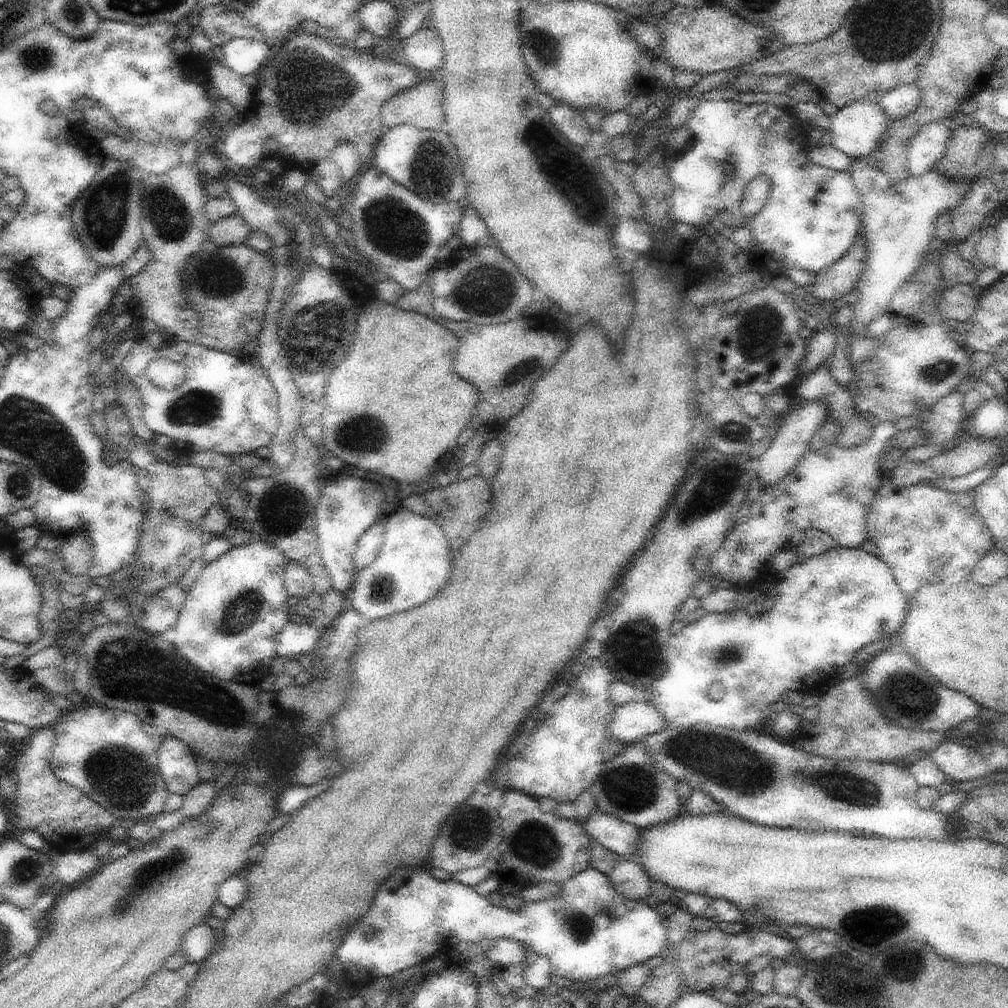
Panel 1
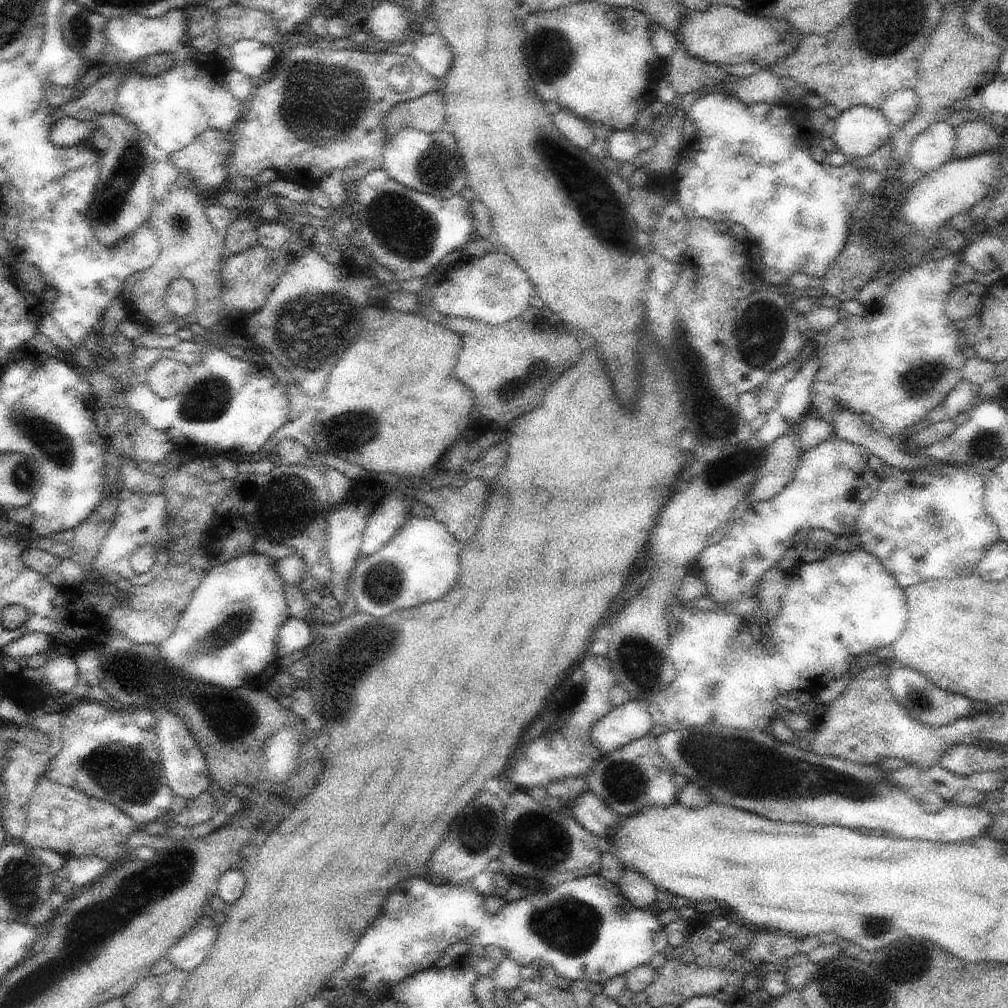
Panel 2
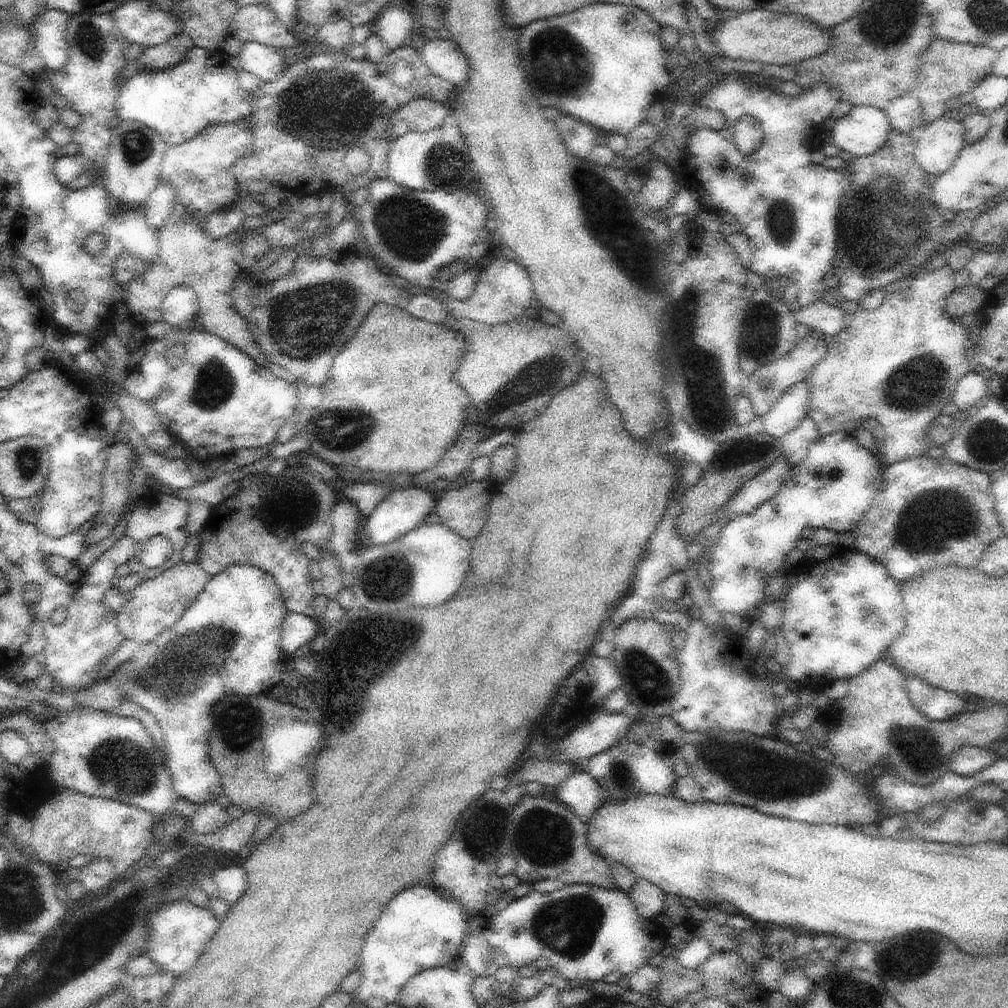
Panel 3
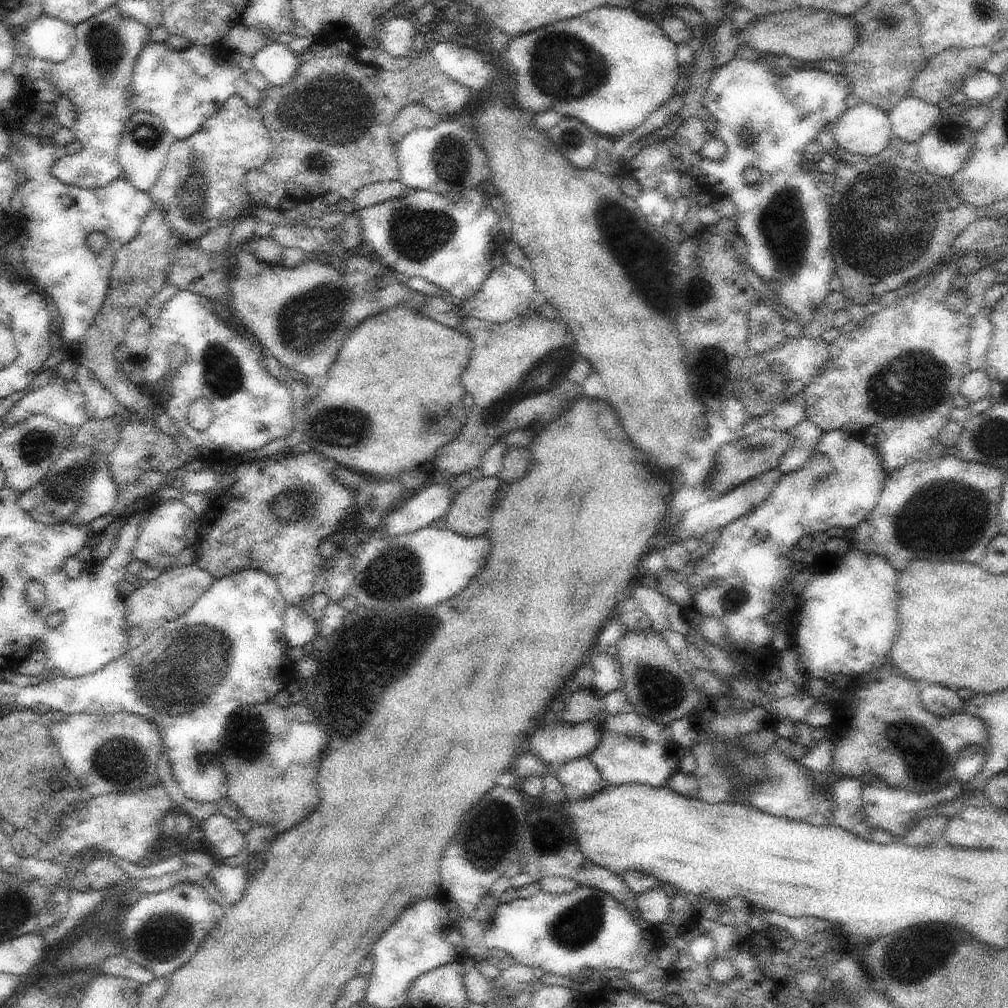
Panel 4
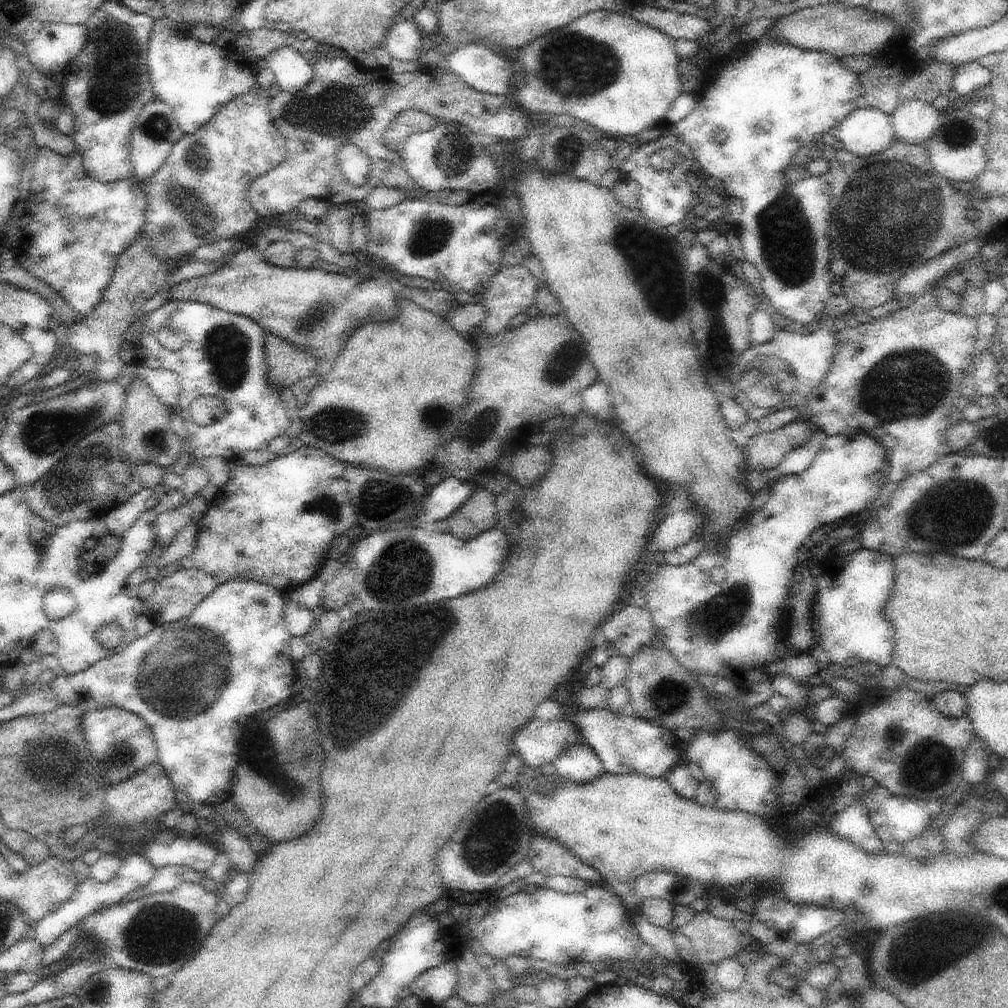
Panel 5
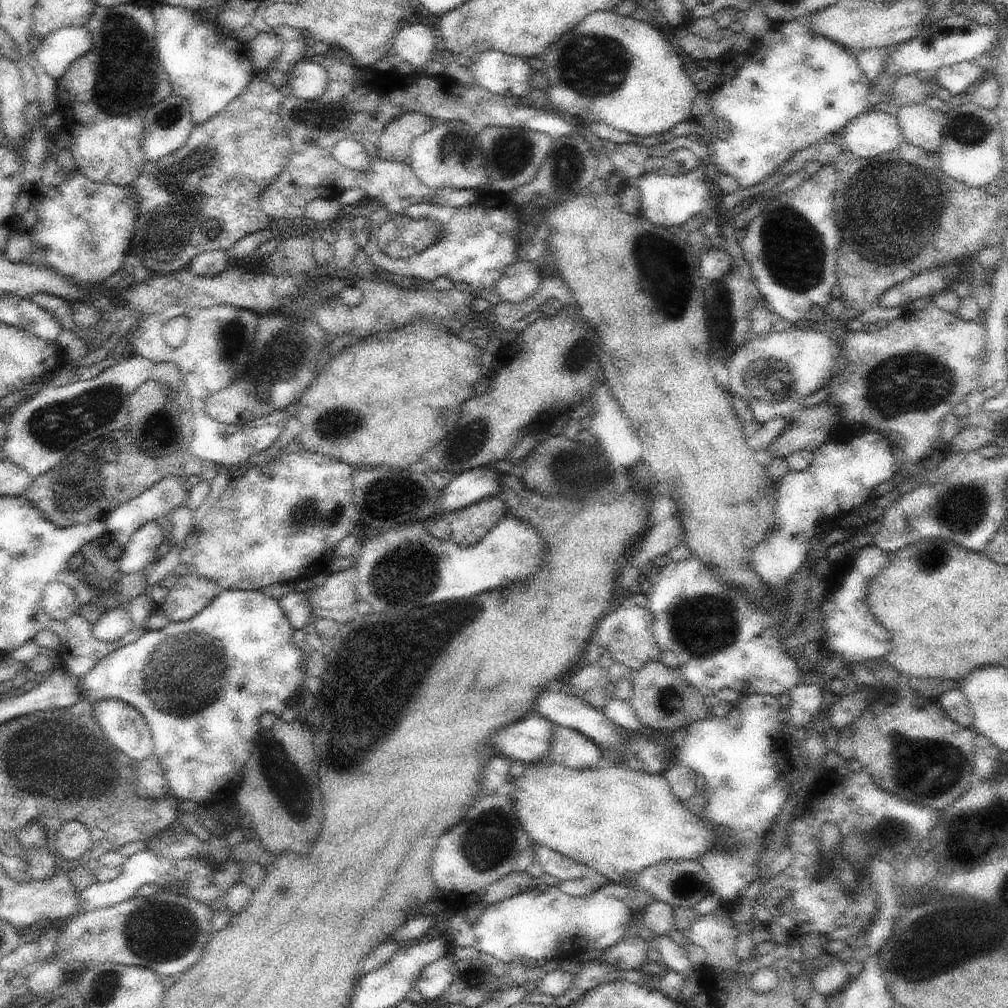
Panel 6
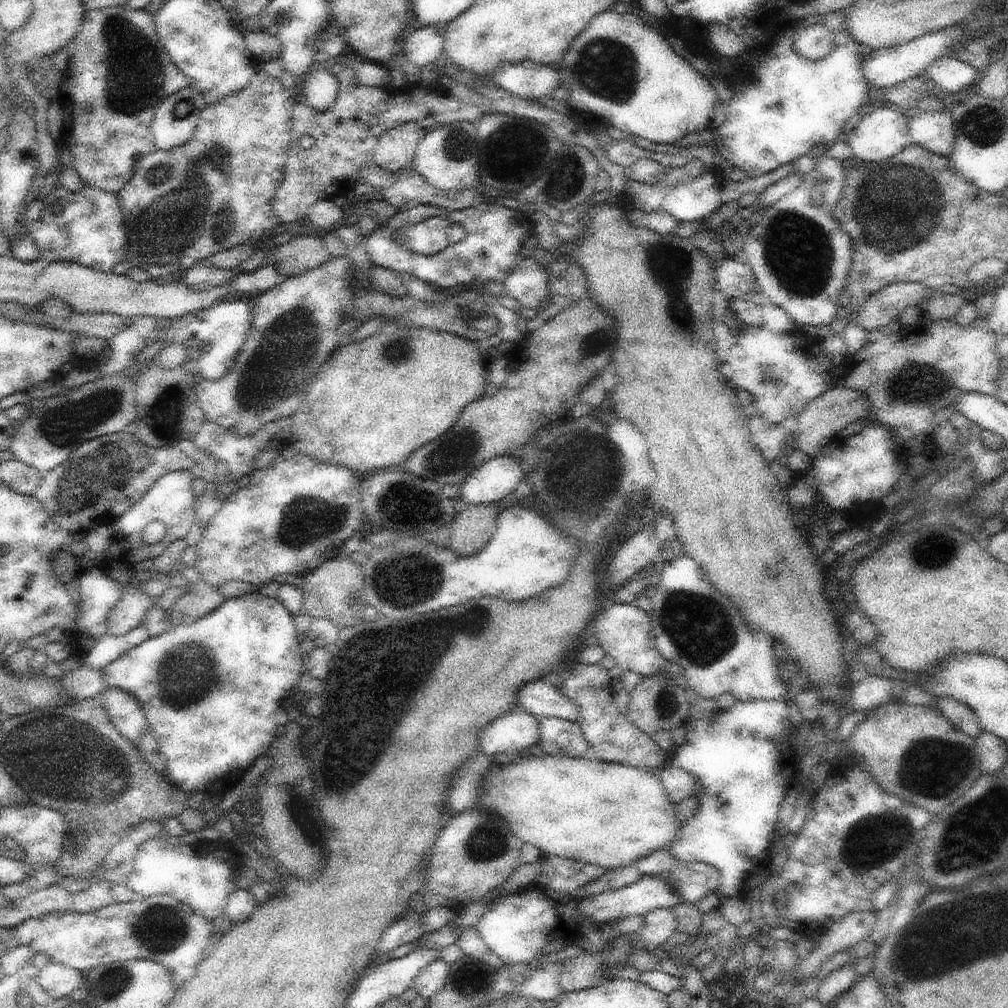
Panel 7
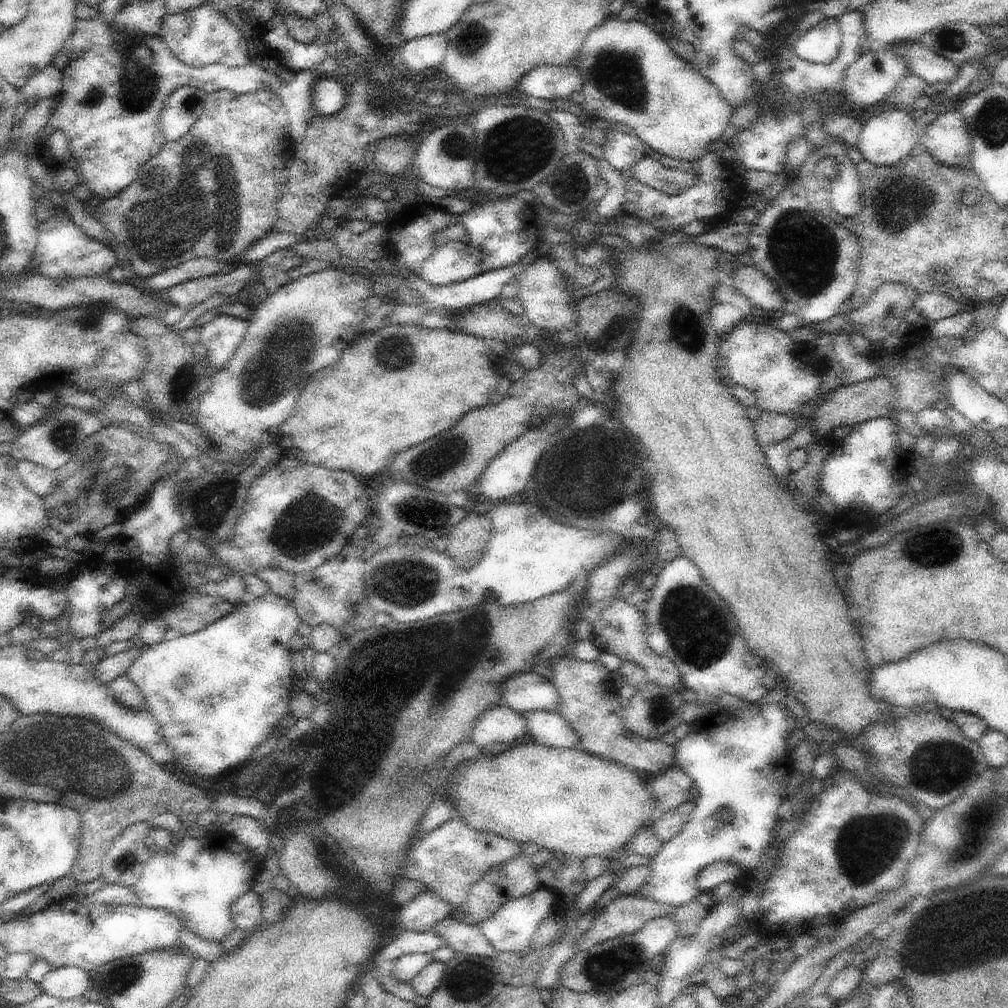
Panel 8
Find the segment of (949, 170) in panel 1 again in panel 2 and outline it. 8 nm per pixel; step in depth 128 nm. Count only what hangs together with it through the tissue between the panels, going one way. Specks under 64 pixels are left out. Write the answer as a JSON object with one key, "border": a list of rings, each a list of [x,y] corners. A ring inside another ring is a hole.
{"border":[[[974,120],[961,124],[955,129],[956,145],[953,159],[966,159],[981,153],[996,153],[1000,148],[1001,131],[988,120]]]}

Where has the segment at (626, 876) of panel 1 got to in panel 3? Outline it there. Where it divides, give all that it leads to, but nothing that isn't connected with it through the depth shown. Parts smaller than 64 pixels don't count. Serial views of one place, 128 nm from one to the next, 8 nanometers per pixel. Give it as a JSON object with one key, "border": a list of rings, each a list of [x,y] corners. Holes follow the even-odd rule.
{"border":[[[637,877],[628,894],[636,911],[646,919],[654,920],[664,911],[664,892],[645,878]]]}

